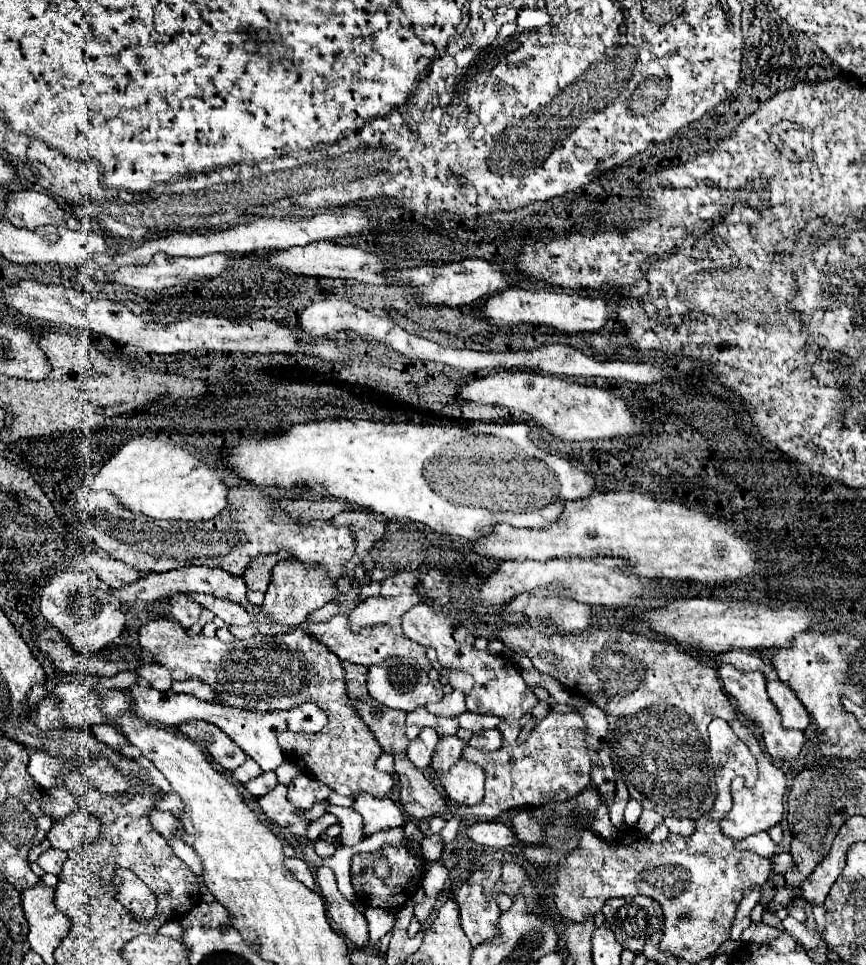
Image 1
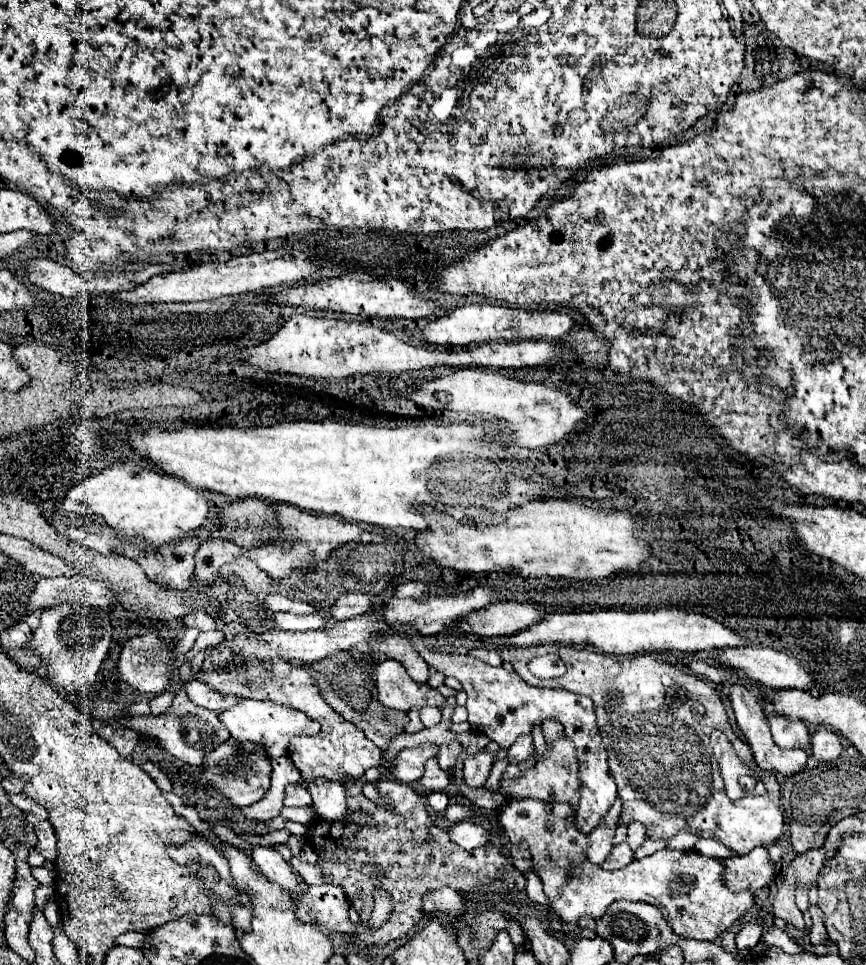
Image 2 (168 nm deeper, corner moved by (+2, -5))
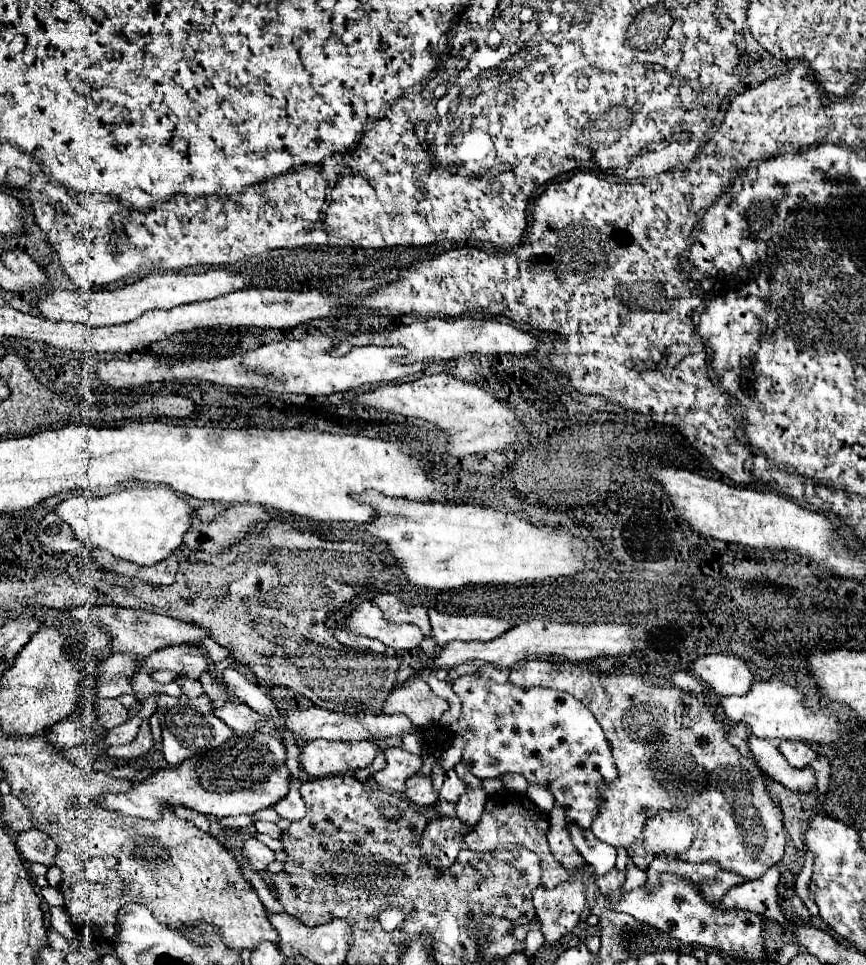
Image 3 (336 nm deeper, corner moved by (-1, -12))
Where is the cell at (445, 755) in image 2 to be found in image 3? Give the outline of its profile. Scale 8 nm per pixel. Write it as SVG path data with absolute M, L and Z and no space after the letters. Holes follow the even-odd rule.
M453 769L447 771L443 787L439 791L439 797L443 797L447 803L457 803L463 793L465 793L465 783L457 777L457 773Z

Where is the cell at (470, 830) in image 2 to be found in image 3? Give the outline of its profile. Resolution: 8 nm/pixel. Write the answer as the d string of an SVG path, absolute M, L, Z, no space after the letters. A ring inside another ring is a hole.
M457 817L429 819L419 841L419 849L431 867L447 867L455 861L457 853L463 849L463 839L459 839L461 829L463 823ZM437 845L441 847L439 851L433 849Z

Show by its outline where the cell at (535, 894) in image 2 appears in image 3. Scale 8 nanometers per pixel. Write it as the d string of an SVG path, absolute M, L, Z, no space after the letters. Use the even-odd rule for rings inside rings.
M581 867L579 875L571 875L567 883L557 885L555 889L537 887L533 891L533 905L537 919L541 921L541 933L545 937L543 945L553 945L557 939L567 935L579 921L581 911L585 909L585 879L591 873L591 867Z

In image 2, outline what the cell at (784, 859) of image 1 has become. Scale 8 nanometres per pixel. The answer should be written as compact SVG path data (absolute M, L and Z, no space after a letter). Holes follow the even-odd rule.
M754 848L750 854L746 856L732 856L732 858L726 858L722 860L726 870L724 870L724 882L732 888L732 890L744 890L744 888L752 888L752 890L758 890L758 888L764 888L776 874L776 864L770 860L768 856L768 850L766 848Z

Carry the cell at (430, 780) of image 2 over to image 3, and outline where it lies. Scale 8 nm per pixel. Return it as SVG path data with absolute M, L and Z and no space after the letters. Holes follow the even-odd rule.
M413 775L411 779L407 779L407 789L405 789L405 797L417 805L417 807L429 807L435 803L437 793L433 791L433 781L431 777L425 775Z

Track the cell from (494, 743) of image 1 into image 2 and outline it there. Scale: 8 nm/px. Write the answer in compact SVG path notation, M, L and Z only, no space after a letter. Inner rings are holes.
M482 748L480 752L468 756L464 760L464 782L470 786L470 788L478 788L478 786L484 786L486 778L490 776L490 770L492 770L492 764L494 764L494 754L488 752L486 748Z

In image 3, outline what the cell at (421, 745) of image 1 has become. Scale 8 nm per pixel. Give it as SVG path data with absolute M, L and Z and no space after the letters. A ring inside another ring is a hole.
M389 747L383 751L383 755L385 755L385 767L381 771L373 773L373 781L381 789L387 789L393 793L403 793L405 781L421 769L421 765L423 765L421 757L407 753L401 747Z

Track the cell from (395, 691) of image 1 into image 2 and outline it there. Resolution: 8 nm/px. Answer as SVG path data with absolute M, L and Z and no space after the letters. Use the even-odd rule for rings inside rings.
M384 660L374 668L380 704L394 710L410 710L424 706L444 706L446 698L428 684L414 682L404 666L396 660Z

